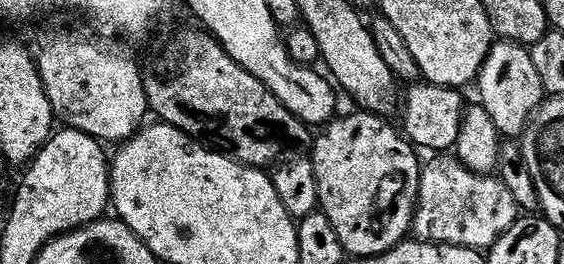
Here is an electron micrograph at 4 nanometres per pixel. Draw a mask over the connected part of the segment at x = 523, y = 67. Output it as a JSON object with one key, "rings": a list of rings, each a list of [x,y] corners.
{"rings":[[[495,40],[489,46],[486,62],[476,78],[476,90],[482,98],[480,104],[492,115],[492,123],[496,123],[499,134],[503,138],[521,138],[526,132],[530,118],[538,112],[544,100],[544,88],[540,72],[533,62],[529,48],[523,47],[516,41]]]}

